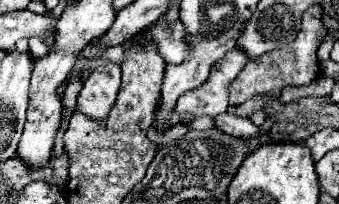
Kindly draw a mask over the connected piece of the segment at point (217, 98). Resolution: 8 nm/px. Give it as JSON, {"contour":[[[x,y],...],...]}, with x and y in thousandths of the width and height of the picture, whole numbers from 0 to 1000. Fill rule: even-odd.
{"contour":[[[673,255],[649,314],[631,314],[619,382],[596,431],[578,431],[578,451],[549,451],[549,471],[531,471],[519,500],[519,549],[531,578],[560,559],[566,578],[590,569],[643,569],[661,559],[673,529],[673,431],[684,392],[696,392],[702,353],[720,333],[732,284],[720,255]]]}

